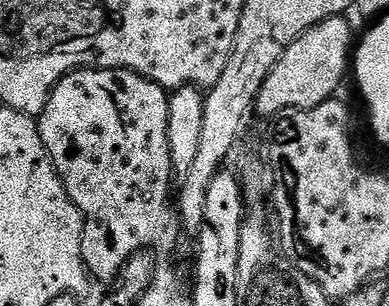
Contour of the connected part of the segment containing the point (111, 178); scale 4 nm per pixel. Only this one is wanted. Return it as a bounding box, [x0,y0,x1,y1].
[37,68,181,281]

